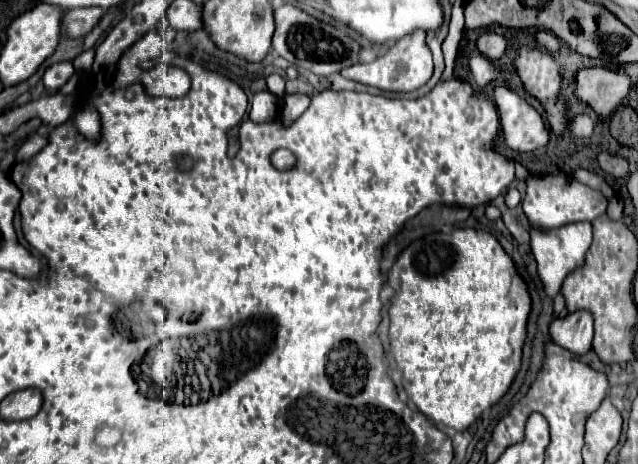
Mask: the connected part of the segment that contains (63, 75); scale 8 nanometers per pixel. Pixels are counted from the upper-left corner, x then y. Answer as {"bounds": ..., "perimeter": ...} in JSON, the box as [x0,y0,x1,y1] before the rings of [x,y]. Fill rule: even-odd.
{"bounds":[43,62,75,92],"perimeter":[[[59,62],[59,64],[53,64],[45,70],[43,74],[43,82],[45,82],[45,88],[47,90],[53,90],[57,92],[71,76],[75,74],[75,68],[71,62]]]}

